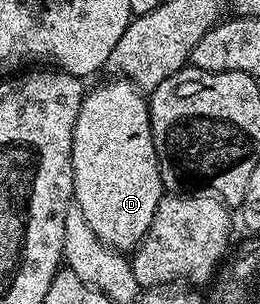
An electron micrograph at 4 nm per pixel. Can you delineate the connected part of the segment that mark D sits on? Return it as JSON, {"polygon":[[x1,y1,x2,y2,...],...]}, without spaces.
{"polygon":[[120,80,117,82,120,82,117,86,96,86,93,90,91,87,80,102,80,111,72,129,72,193,75,209,80,210,82,216,86,216,86,224,90,224,90,228,94,228,94,236,98,236,98,240,102,240,114,250,131,252,139,246,141,240,146,236,146,232,150,228,150,220,154,220,154,212,166,191,164,181,160,175,158,156,154,148,154,136,150,128,150,116,148,115,148,104,145,95,127,81]]}

